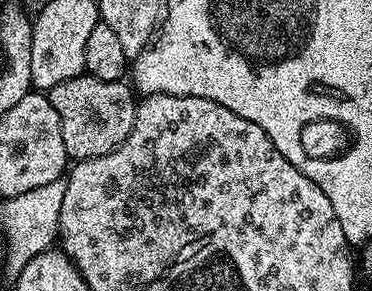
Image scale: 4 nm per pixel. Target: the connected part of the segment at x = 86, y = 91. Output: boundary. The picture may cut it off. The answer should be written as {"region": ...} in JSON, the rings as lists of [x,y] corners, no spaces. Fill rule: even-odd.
{"region":[[[89,75],[73,77],[49,89],[48,96],[52,107],[56,107],[56,115],[60,115],[60,135],[64,135],[64,151],[71,162],[108,155],[116,147],[120,147],[124,139],[128,139],[128,131],[132,131],[134,126],[136,93],[125,80],[105,81]]]}

